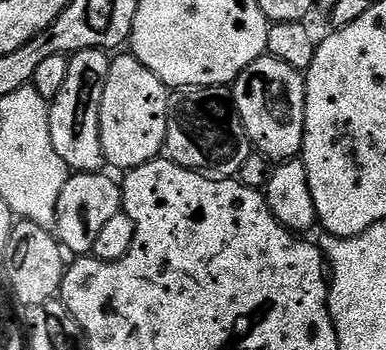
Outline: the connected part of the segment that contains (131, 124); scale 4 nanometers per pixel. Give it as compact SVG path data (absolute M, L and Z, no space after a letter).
M133 55L111 60L100 111L102 150L111 166L129 171L155 160L163 152L172 112L170 93L165 83Z

